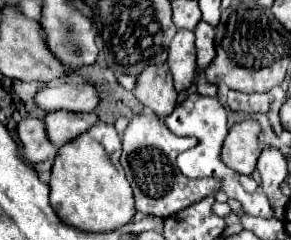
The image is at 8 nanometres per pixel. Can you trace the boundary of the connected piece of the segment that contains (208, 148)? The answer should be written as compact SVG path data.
M198 93L188 95L180 105L176 105L176 109L166 117L166 127L176 133L176 135L192 135L198 139L198 145L190 151L184 151L178 155L178 167L186 177L198 179L198 177L220 177L222 179L222 191L232 197L238 199L242 203L242 209L248 215L258 215L258 217L272 217L272 209L270 203L266 199L266 195L262 193L262 189L258 187L256 193L246 193L242 189L242 185L238 183L238 173L232 171L230 167L224 165L224 161L220 159L220 149L222 143L226 139L228 133L227 114L222 107L222 103L216 97L202 97Z

